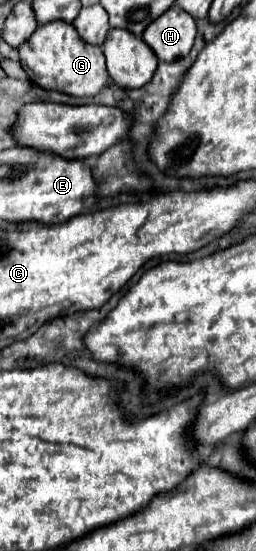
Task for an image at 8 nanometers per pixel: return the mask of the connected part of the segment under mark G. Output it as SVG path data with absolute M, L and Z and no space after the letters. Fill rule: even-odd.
M53 20L39 26L33 36L19 46L19 58L29 74L29 80L45 90L57 90L71 96L95 96L105 84L109 84L109 74L105 68L105 56L101 46L83 42L75 32L73 24L63 20Z

